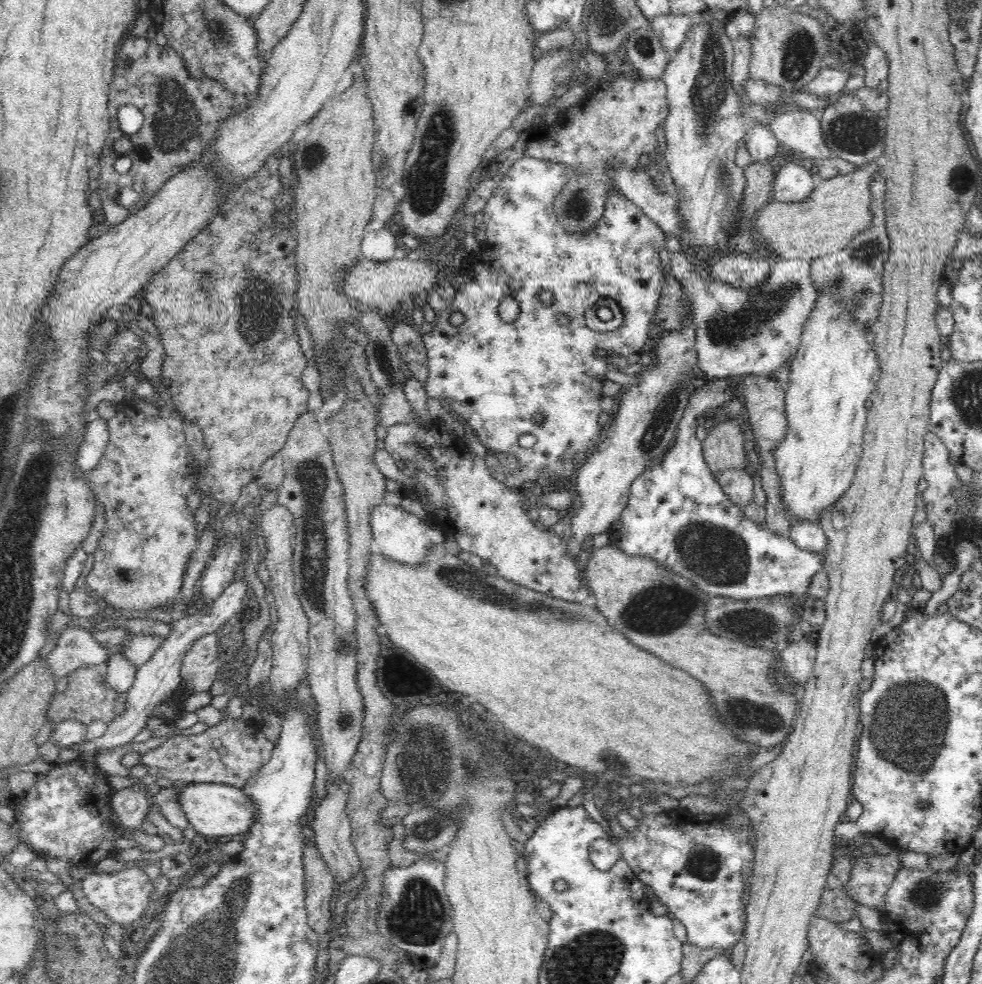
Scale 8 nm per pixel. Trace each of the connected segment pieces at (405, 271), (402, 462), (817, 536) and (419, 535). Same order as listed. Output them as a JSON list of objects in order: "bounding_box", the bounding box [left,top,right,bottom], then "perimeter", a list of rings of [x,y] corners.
[{"bounding_box":[341,253,439,315],"perimeter":[[[411,253],[403,259],[387,261],[360,258],[354,266],[345,270],[341,290],[348,299],[358,300],[361,307],[372,307],[384,315],[391,315],[402,300],[409,300],[420,292],[431,292],[438,285],[439,271],[439,266],[433,260],[422,260]]]},{"bounding_box":[384,376,596,606],"perimeter":[[[409,376],[408,379],[404,382],[404,399],[408,399],[408,402],[411,404],[411,410],[415,416],[415,423],[412,421],[411,423],[396,423],[392,426],[388,426],[388,432],[386,437],[384,438],[384,445],[386,451],[394,458],[396,462],[396,466],[400,469],[400,472],[404,474],[404,476],[408,477],[412,483],[414,483],[414,487],[418,489],[418,491],[426,491],[426,498],[418,499],[412,496],[413,500],[418,500],[420,505],[422,505],[423,509],[428,511],[429,518],[436,517],[436,520],[445,520],[449,521],[452,525],[452,540],[456,540],[459,545],[461,552],[468,552],[475,554],[478,558],[481,558],[482,561],[488,560],[488,564],[492,564],[497,568],[497,575],[506,579],[507,581],[514,582],[516,584],[522,585],[523,587],[530,588],[530,590],[550,595],[554,598],[558,598],[560,600],[565,600],[566,602],[575,602],[580,604],[587,604],[588,606],[595,606],[596,599],[595,596],[589,591],[587,586],[584,586],[584,583],[580,581],[580,573],[583,576],[580,569],[578,569],[578,564],[576,564],[576,559],[574,556],[568,556],[568,544],[562,538],[559,538],[556,534],[550,533],[546,528],[543,528],[539,525],[538,522],[534,522],[530,520],[528,517],[527,510],[522,507],[522,502],[524,502],[524,494],[526,494],[525,490],[522,489],[508,489],[504,482],[504,479],[501,477],[495,478],[492,472],[488,469],[488,466],[485,464],[485,458],[480,458],[475,453],[472,453],[466,449],[464,440],[460,437],[457,437],[453,431],[446,428],[446,426],[440,421],[438,418],[433,418],[432,414],[430,414],[430,410],[428,409],[428,397],[425,391],[425,386],[422,385],[422,382],[414,379],[412,376]]]},{"bounding_box":[789,519,828,564],"perimeter":[[[806,519],[791,522],[789,538],[801,550],[820,553],[823,564],[823,558],[828,550],[828,539],[825,530],[818,522]]]},{"bounding_box":[370,504,445,565],"perimeter":[[[380,504],[374,508],[370,517],[373,541],[377,551],[390,561],[398,561],[408,565],[423,565],[427,563],[427,554],[434,545],[445,542],[445,536],[440,529],[431,528],[429,521],[420,518],[402,507]]]}]

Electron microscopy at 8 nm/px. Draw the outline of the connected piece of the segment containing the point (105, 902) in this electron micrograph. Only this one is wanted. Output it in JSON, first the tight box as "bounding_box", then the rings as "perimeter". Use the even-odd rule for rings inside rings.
{"bounding_box":[83,867,154,928],"perimeter":[[[136,867],[125,868],[124,870],[112,873],[88,873],[83,879],[84,897],[94,905],[94,908],[102,910],[112,922],[120,924],[125,928],[136,922],[148,908],[150,896],[154,892],[154,884],[148,873]]]}

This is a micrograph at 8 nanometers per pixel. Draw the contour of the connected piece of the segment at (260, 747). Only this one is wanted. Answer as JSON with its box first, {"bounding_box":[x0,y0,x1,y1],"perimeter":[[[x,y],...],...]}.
{"bounding_box":[137,693,275,788],"perimeter":[[[227,693],[212,697],[211,705],[219,710],[221,723],[208,727],[199,734],[174,735],[168,738],[160,746],[146,752],[137,766],[144,764],[148,767],[147,774],[173,781],[229,784],[243,788],[248,778],[270,761],[275,744],[261,730],[253,729],[251,724],[247,725],[240,718],[226,716],[225,708],[228,704]]]}

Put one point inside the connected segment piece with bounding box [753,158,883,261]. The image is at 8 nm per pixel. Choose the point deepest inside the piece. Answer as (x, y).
(836, 210)

